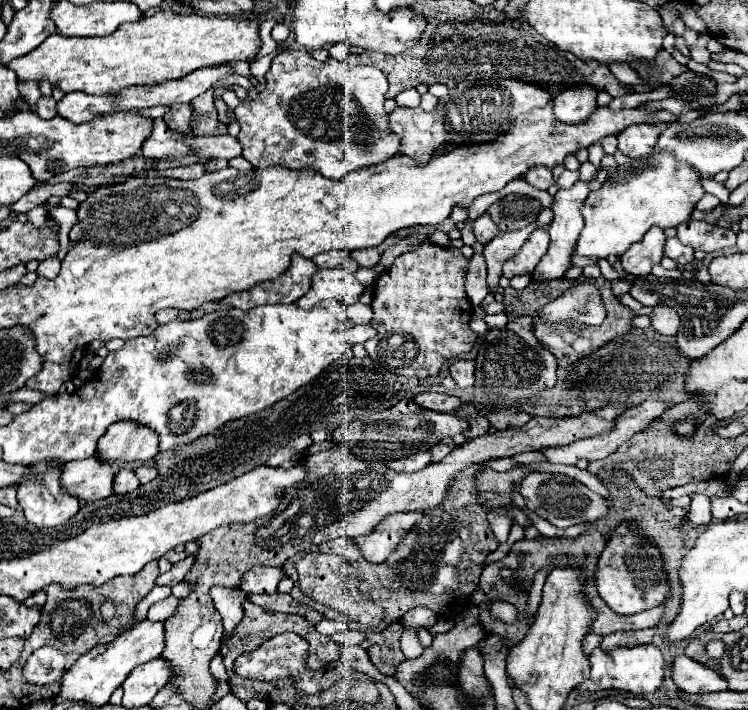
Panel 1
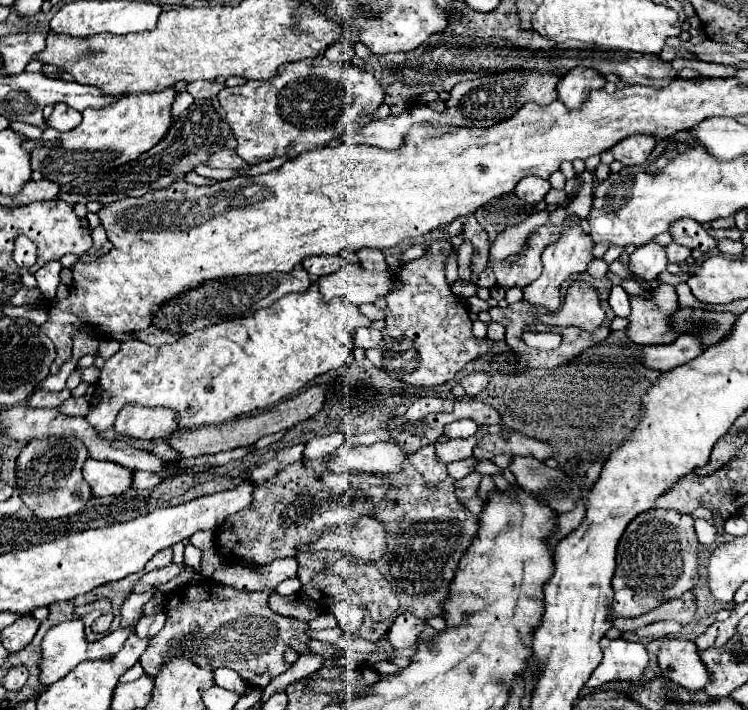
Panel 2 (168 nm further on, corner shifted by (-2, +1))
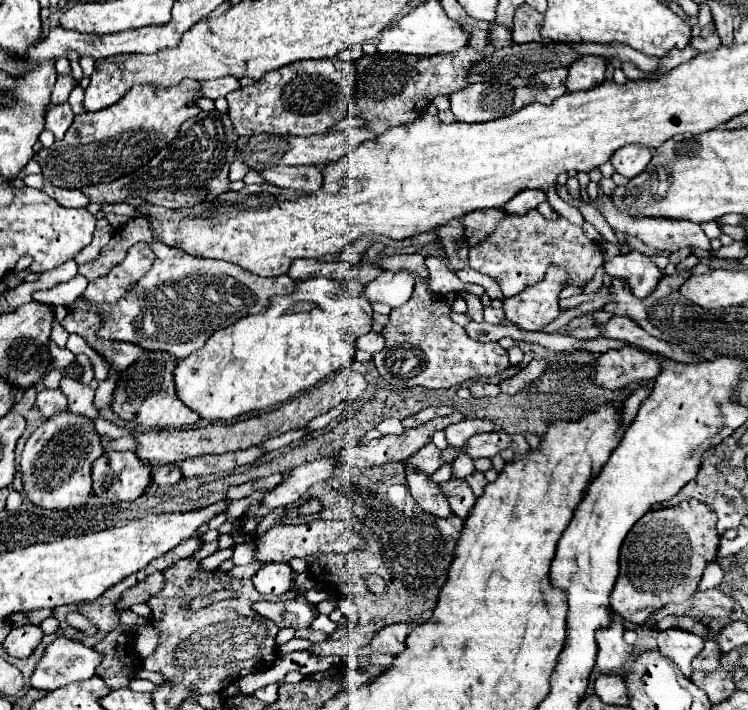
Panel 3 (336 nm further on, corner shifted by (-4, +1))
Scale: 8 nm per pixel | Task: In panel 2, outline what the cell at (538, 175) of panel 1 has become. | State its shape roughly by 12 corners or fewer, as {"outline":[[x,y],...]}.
{"outline":[[529,175],[513,193],[535,205],[545,199],[549,181]]}

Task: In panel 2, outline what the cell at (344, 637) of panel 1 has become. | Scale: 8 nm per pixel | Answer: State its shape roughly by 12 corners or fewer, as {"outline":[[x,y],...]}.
{"outline":[[341,627],[313,631],[309,629],[309,637],[335,645],[343,635]]}

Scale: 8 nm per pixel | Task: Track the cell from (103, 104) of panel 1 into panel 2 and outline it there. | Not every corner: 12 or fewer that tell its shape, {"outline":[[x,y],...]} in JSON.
{"outline":[[57,103],[45,123],[69,131],[81,123],[81,113]]}

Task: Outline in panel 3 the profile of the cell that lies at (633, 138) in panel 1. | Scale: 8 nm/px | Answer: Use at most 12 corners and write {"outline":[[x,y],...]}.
{"outline":[[627,145],[611,165],[631,179],[647,167],[653,149]]}

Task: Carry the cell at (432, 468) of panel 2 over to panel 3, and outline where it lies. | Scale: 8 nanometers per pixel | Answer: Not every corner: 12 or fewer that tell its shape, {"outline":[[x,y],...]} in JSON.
{"outline":[[407,467],[415,501],[433,515],[449,515],[439,483],[417,467]]}

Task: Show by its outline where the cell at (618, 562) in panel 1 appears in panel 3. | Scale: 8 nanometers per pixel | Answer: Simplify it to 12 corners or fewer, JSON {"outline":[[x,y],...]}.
{"outline":[[693,499],[621,545],[613,613],[643,625],[687,601],[719,535]]}

